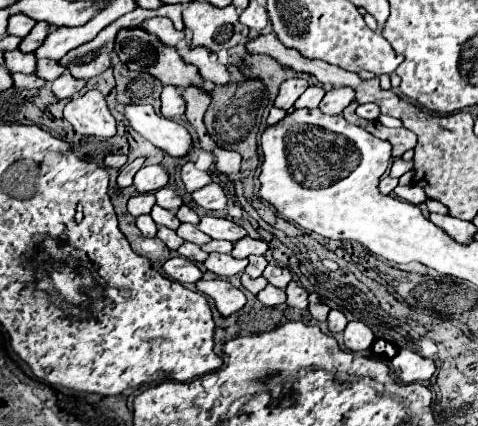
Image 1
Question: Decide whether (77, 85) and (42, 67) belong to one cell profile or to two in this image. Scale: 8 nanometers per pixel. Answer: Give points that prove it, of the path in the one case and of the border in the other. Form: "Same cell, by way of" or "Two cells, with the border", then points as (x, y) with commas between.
Two cells, with the border (50, 84), (54, 82), (56, 78), (59, 78), (66, 71)

